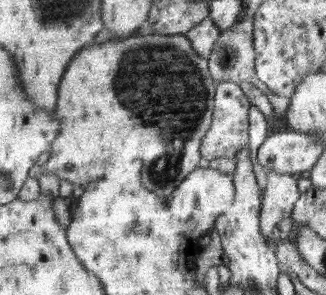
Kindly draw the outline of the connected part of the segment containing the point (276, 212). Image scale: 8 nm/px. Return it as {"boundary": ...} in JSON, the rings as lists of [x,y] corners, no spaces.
{"boundary":[[[267,172],[261,212],[262,234],[265,237],[271,236],[272,240],[276,240],[273,236],[275,227],[283,219],[293,219],[293,210],[301,194],[297,189],[297,176],[291,177],[291,173]]]}

